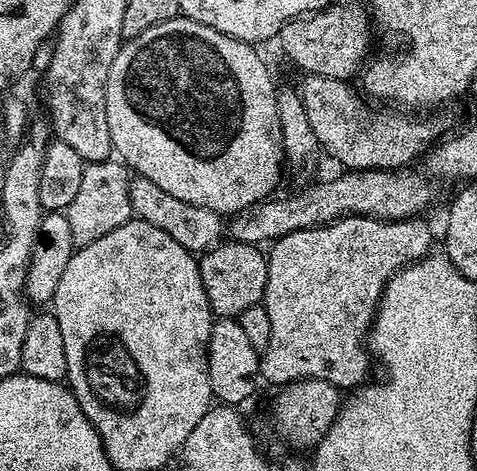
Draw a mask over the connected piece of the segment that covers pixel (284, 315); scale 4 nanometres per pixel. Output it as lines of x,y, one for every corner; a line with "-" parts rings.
419,216
404,221
379,221
377,217
343,217
331,225
299,229
271,242
263,305
270,315
270,343
260,353
260,377
275,387
292,381
325,381
341,391
365,384
370,354
366,344
372,318
388,280
400,269
429,256
432,229

